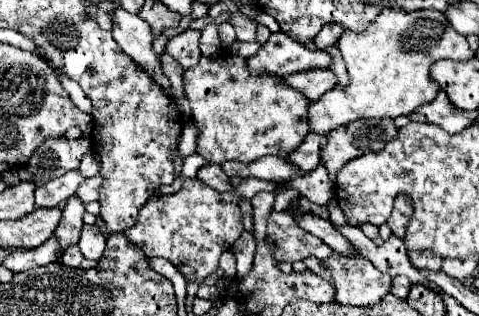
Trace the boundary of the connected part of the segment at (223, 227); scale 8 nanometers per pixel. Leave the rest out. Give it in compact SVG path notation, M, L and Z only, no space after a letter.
M186 179L182 189L172 195L154 197L142 205L142 211L132 227L124 233L138 245L146 257L168 259L186 279L186 283L202 283L218 269L218 259L242 235L242 211L238 203L250 199L258 191L276 191L280 183L266 183L264 179L242 179L230 193L218 193L200 179Z

